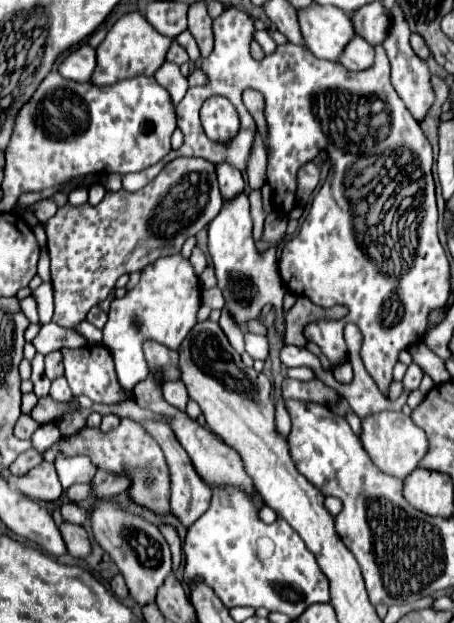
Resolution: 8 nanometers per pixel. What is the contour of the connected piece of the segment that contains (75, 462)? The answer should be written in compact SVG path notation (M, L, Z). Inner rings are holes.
M59 452L55 456L55 466L59 472L59 480L63 484L63 490L67 490L71 484L85 484L95 476L95 466L91 466L91 460L87 456L67 456Z

